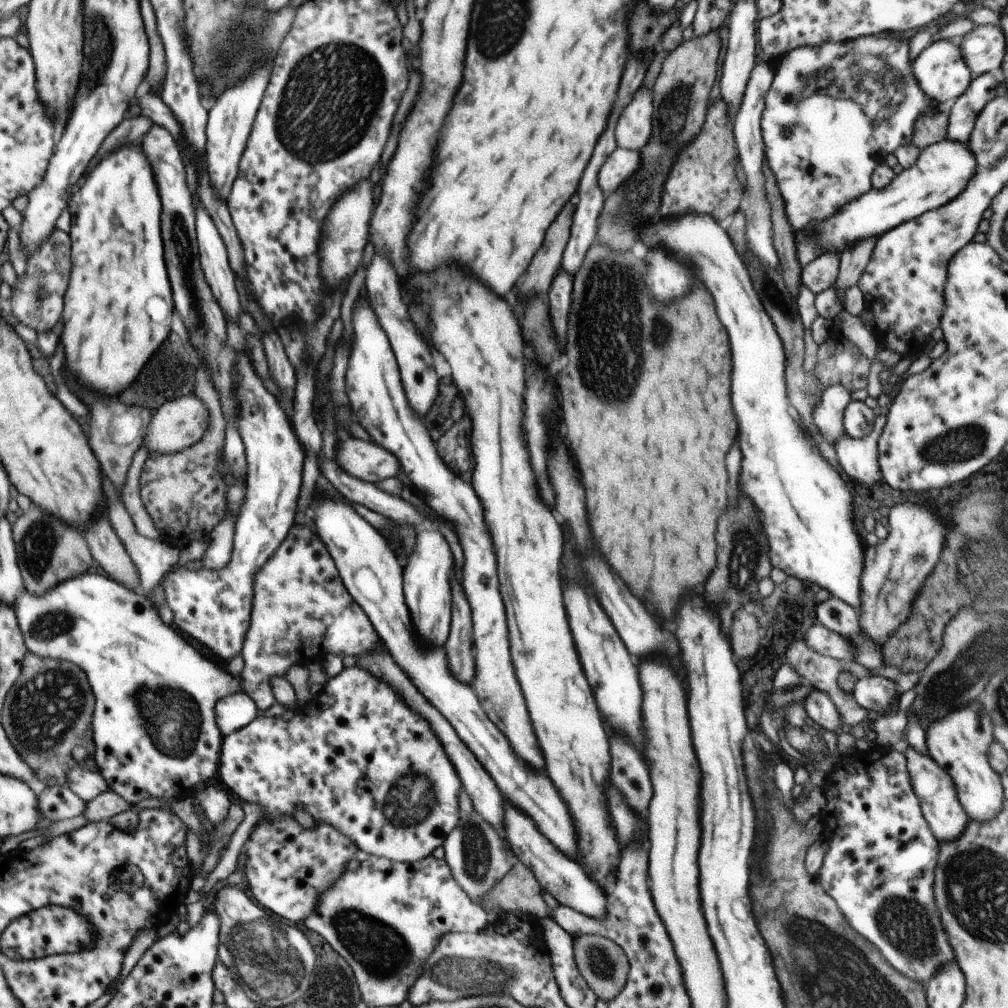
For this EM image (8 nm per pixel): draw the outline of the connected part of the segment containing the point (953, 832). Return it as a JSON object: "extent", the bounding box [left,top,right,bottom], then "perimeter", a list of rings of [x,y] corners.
{"extent":[903,746,969,843],"perimeter":[[[909,746],[903,755],[907,758],[908,772],[914,792],[920,799],[924,818],[928,821],[933,835],[940,843],[959,837],[969,823],[969,816],[963,804],[960,804],[958,800],[959,796],[952,777],[943,768],[940,768],[929,754],[922,754]]]}

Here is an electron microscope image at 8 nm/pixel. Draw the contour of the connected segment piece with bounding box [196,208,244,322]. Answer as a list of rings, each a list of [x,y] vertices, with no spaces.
[[[198,208],[198,212],[196,212],[196,232],[198,232],[198,246],[200,246],[200,262],[202,262],[206,282],[225,316],[228,316],[234,322],[238,322],[238,316],[244,312],[236,289],[236,278],[238,276],[231,267],[227,245],[219,232],[218,226],[215,224],[214,218],[204,212],[204,208]]]

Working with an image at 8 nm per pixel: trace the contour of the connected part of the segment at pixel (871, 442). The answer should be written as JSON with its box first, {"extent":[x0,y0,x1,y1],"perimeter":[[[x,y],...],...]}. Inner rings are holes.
{"extent":[834,414,886,488],"perimeter":[[[880,414],[875,418],[872,432],[866,438],[853,439],[845,435],[834,445],[842,470],[850,478],[868,488],[880,486],[883,481],[877,442],[886,424],[886,415]]]}

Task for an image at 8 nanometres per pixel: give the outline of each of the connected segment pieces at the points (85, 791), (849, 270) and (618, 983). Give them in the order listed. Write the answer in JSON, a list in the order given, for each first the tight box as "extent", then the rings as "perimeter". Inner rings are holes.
[{"extent":[66,764,110,802],"perimeter":[[[82,764],[76,765],[68,773],[66,786],[70,787],[84,802],[110,790],[110,786],[98,770],[93,771]]]},{"extent":[834,237,877,302],"perimeter":[[[868,237],[848,245],[840,252],[839,275],[834,287],[840,294],[841,302],[844,302],[846,290],[860,280],[870,262],[877,240],[876,237]]]},{"extent":[573,935,629,1003],"perimeter":[[[579,935],[573,937],[573,953],[580,974],[598,999],[608,1003],[624,988],[629,973],[629,960],[622,947],[613,940],[600,935]]]}]

